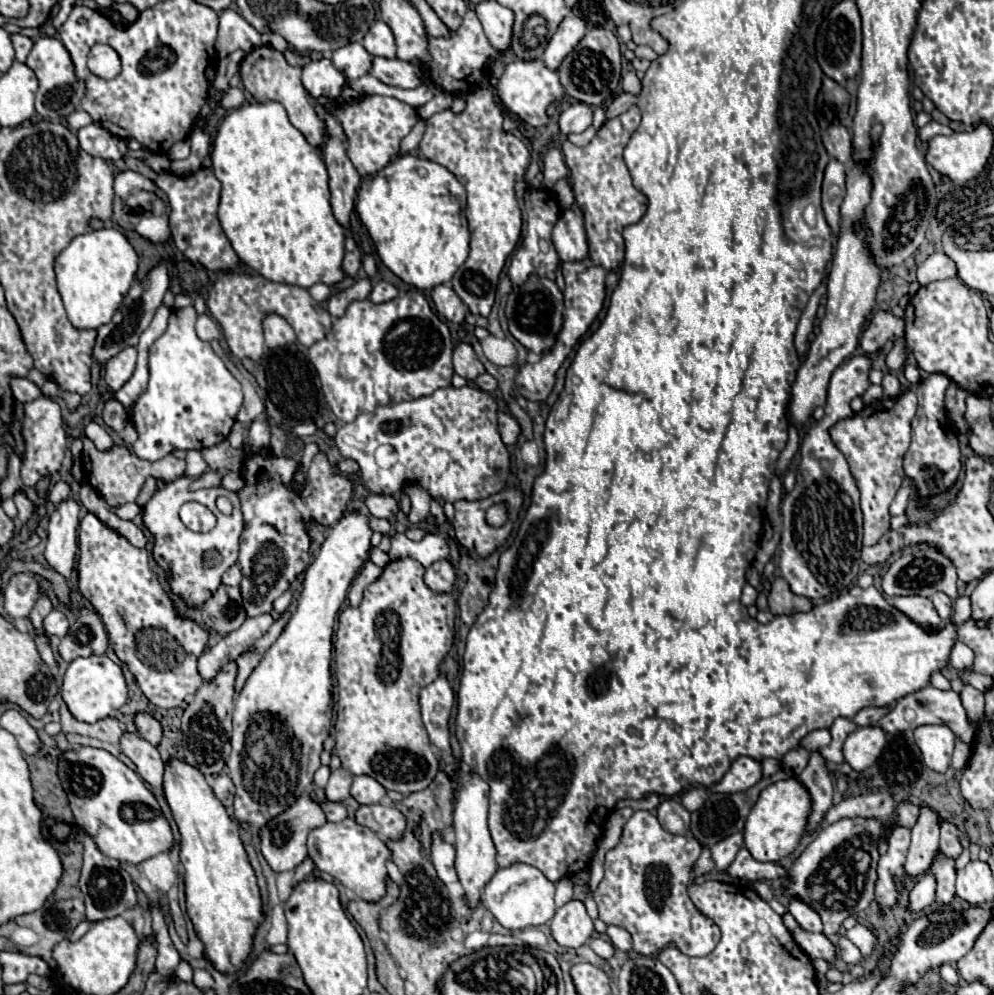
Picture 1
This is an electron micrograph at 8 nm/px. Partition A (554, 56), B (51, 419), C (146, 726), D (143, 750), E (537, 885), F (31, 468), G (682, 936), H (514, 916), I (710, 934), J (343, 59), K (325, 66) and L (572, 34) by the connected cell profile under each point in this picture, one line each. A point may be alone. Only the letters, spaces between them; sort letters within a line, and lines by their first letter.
A L
B F
C
D
E H
G I
J
K

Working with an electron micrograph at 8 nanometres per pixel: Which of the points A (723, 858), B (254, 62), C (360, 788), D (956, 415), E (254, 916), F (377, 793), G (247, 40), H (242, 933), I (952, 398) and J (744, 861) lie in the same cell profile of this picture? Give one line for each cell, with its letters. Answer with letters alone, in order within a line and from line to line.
A
B
C F
D I
E H
G
J

